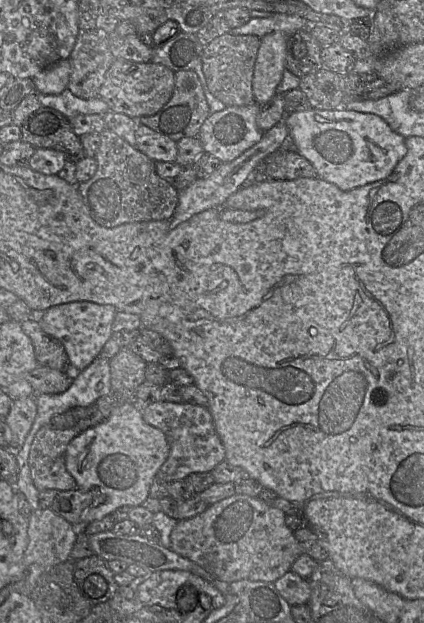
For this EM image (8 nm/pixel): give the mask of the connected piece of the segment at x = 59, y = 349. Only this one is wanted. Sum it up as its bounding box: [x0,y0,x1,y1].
[21,315,71,371]

